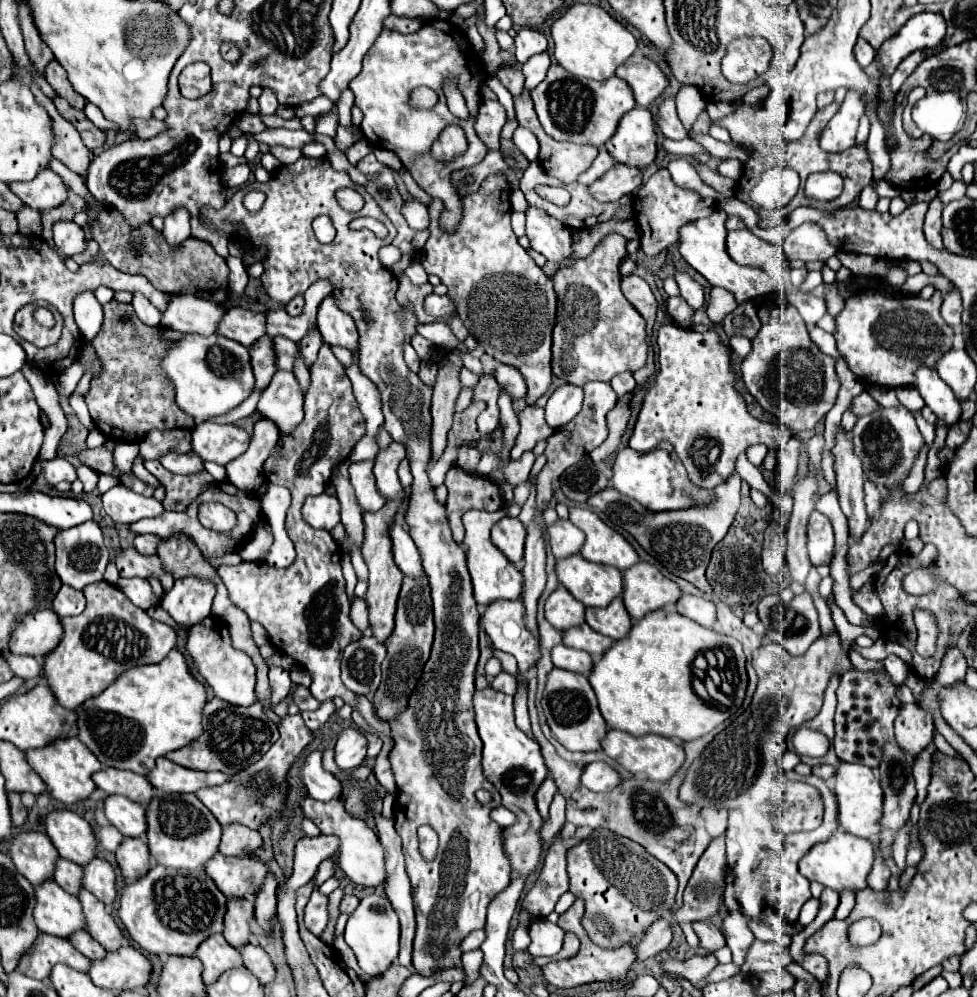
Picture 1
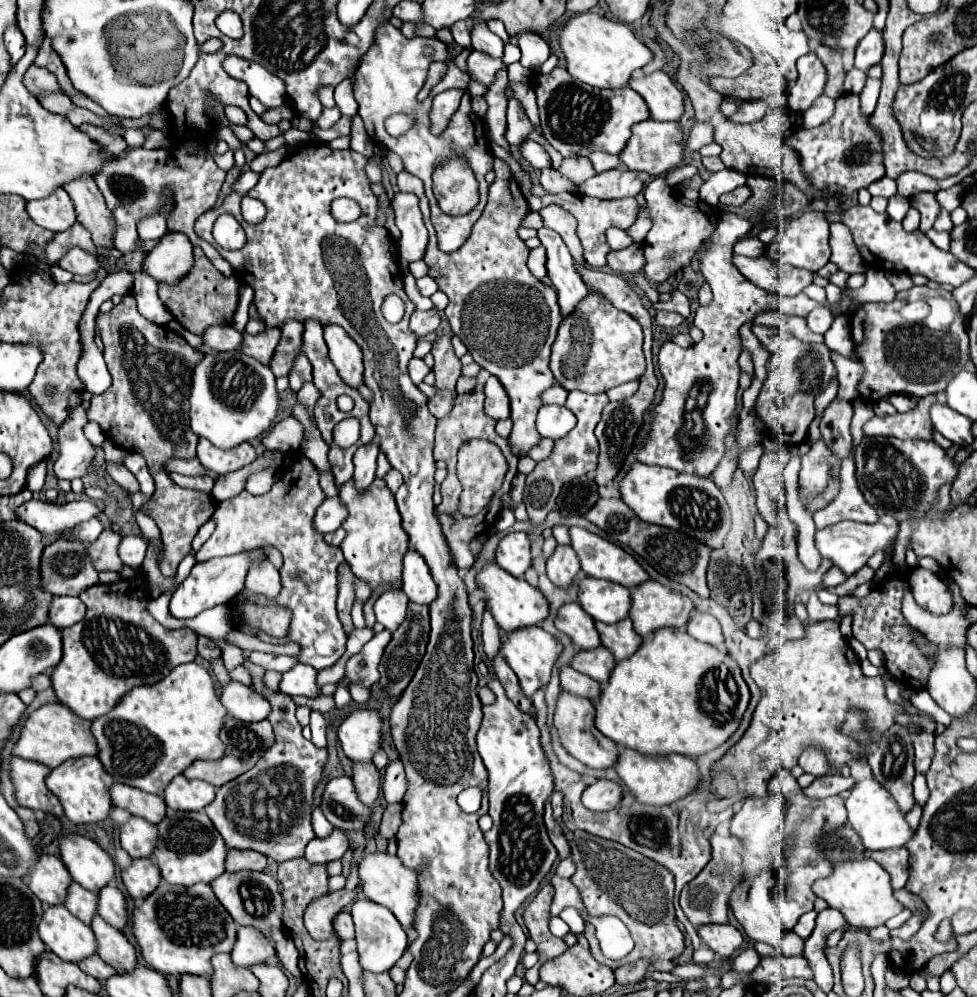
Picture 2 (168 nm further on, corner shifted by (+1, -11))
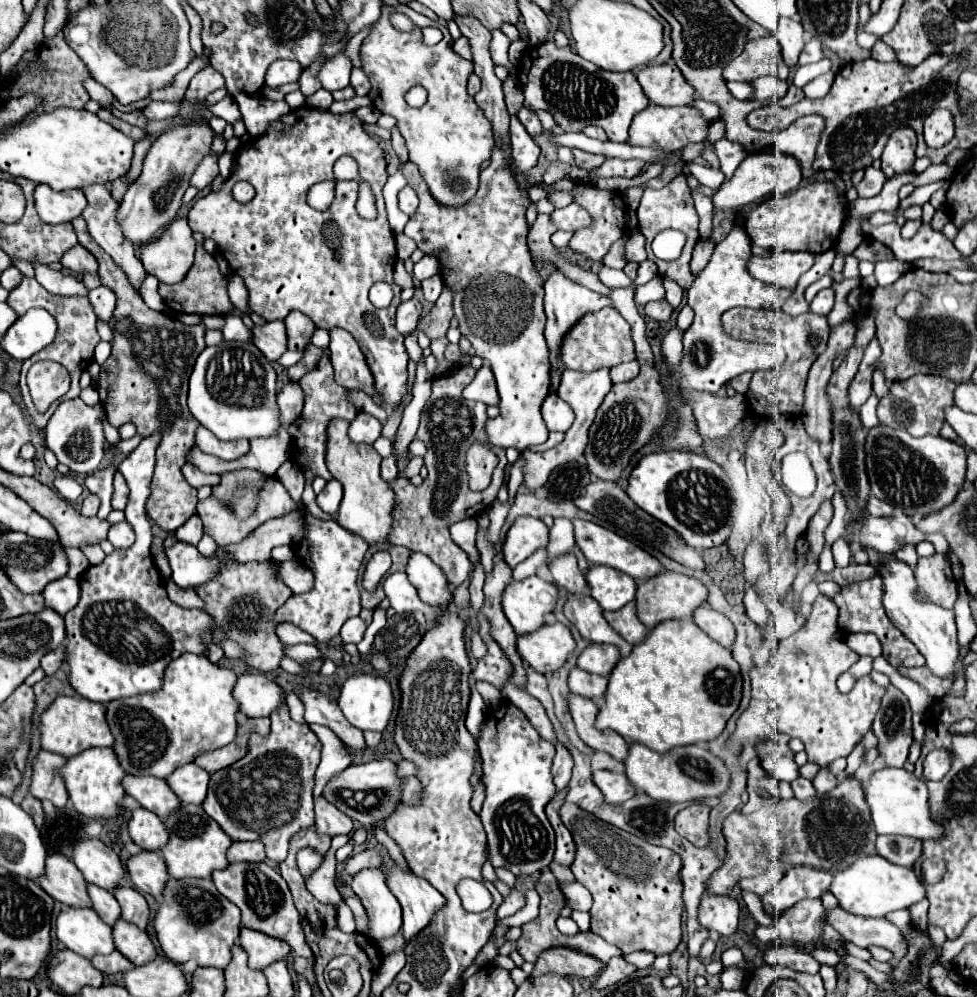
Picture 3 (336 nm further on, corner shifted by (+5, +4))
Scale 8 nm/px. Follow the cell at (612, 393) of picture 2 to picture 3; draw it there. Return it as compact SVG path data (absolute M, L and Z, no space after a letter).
M625 362L625 364L617 364L615 368L611 368L611 380L617 382L629 382L639 374L639 362Z

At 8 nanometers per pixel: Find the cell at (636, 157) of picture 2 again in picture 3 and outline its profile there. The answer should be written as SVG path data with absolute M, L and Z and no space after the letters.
M649 104L639 116L633 118L629 128L629 144L631 146L647 146L647 148L661 148L667 152L681 152L691 142L701 142L707 138L709 124L695 112L693 108L663 108Z

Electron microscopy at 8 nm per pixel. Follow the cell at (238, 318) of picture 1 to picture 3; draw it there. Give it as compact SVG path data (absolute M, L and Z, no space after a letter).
M275 320L275 322L267 322L263 326L255 326L253 328L253 344L263 352L263 356L269 362L279 360L281 354L287 350L285 324Z

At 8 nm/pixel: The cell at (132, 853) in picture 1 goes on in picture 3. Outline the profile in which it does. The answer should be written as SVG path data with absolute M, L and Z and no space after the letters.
M141 852L137 856L131 856L127 860L127 872L131 874L133 884L153 898L159 900L163 894L163 888L169 880L167 866L163 864L163 856L157 852Z

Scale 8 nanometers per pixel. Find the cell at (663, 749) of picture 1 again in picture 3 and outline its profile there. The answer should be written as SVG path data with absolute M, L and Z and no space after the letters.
M631 744L625 768L629 782L659 802L691 802L715 798L727 792L731 784L731 774L725 762L699 744L677 748L667 754L657 754L643 744Z

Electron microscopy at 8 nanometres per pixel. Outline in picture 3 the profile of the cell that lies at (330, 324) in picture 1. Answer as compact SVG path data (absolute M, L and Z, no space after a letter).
M333 328L329 334L331 334L329 348L331 348L331 364L335 368L335 382L349 390L355 388L363 390L365 394L369 394L373 400L379 402L371 370L355 338L339 328Z

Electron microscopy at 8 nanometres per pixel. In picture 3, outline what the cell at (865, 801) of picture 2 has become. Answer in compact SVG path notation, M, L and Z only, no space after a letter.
M883 768L873 772L863 788L877 834L901 834L919 840L941 840L945 836L945 828L931 818L927 784L913 772L907 772L905 768Z

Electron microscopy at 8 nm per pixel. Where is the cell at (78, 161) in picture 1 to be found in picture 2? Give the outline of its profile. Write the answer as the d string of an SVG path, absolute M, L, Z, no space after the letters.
M79 175L63 187L77 211L77 219L91 231L95 245L113 247L113 217L105 207L105 199L89 175Z

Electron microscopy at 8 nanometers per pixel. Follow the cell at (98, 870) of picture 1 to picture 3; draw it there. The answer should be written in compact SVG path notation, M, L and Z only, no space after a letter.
M127 886L117 888L113 894L121 904L121 918L127 920L127 922L133 922L141 930L147 930L149 916L151 916L147 900L137 890L127 888Z

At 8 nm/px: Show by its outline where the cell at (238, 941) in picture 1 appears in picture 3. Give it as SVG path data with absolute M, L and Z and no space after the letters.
M241 928L239 944L249 954L249 968L255 970L265 970L269 964L287 958L291 952L291 946L287 942L261 932L253 932L249 928Z

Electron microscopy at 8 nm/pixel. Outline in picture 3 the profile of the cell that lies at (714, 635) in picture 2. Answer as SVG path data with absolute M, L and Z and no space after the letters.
M703 604L697 612L695 612L695 624L709 634L715 642L719 642L725 648L731 648L735 642L735 626L731 624L731 620L727 620L727 616L719 614L717 610L713 610L709 604Z

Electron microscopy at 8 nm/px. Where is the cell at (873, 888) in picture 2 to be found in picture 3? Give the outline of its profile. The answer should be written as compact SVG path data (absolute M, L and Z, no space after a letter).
M865 856L855 860L853 866L835 874L831 884L833 896L845 912L865 918L885 918L885 914L901 908L909 908L925 898L925 888L911 868L895 866L881 856Z

